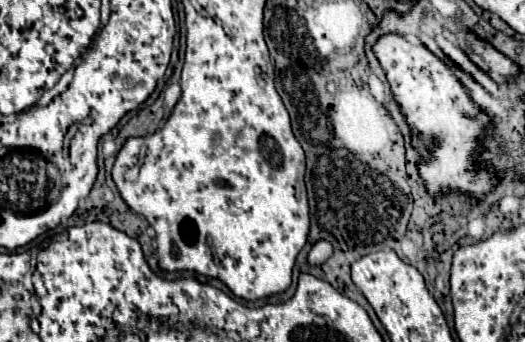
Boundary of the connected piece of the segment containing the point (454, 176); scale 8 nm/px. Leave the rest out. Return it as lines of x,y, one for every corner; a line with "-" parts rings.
388,34
376,42
374,52
386,72
396,102
402,106
408,118
414,134
414,146
424,150
426,142
434,144
428,152
428,162
420,164
420,174
428,192
432,196
440,196
440,190
444,188
458,188
482,198
492,188
494,178
490,178
486,172
474,172
472,156
478,154
480,134
490,118
478,110
454,72
426,46

